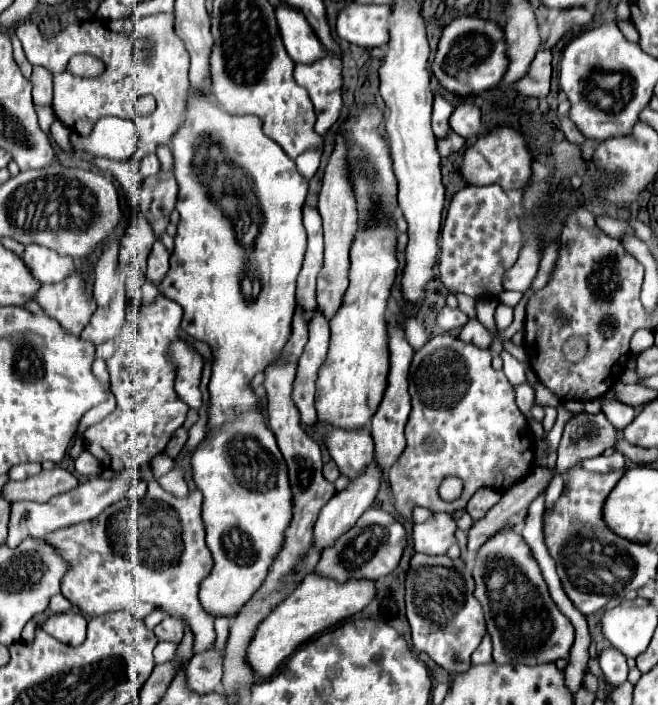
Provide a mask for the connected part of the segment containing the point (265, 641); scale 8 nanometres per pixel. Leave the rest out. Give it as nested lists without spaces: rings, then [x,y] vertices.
[[[308,573],[300,583],[300,589],[280,605],[280,609],[272,611],[272,617],[264,619],[264,625],[256,631],[252,645],[248,645],[248,663],[256,669],[260,677],[272,677],[278,667],[308,639],[322,633],[324,629],[336,625],[342,619],[348,619],[362,611],[376,597],[376,585],[368,579],[348,579],[338,583],[330,577],[322,577],[318,573]]]

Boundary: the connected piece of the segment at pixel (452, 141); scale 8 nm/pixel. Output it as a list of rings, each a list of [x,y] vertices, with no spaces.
[[[450,131],[446,137],[436,139],[436,145],[438,145],[438,153],[440,153],[440,155],[452,155],[452,153],[456,153],[458,149],[462,149],[464,143],[466,143],[466,139],[462,139],[460,135],[456,135],[456,133],[452,133],[452,131]]]

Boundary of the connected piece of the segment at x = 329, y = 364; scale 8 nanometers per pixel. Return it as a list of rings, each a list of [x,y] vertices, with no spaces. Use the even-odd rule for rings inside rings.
[[[394,219],[386,227],[372,225],[372,229],[358,229],[350,257],[350,287],[344,295],[344,305],[340,305],[338,315],[330,321],[330,351],[316,381],[318,421],[346,431],[370,425],[386,389],[390,353],[384,311],[398,269]]]

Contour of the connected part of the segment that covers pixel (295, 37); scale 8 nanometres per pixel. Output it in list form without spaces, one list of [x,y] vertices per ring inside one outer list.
[[[278,5],[276,21],[278,21],[284,47],[294,63],[308,63],[326,57],[318,37],[314,35],[312,27],[308,25],[306,17],[300,11],[288,5]]]

